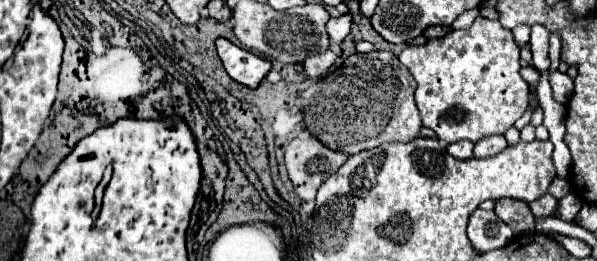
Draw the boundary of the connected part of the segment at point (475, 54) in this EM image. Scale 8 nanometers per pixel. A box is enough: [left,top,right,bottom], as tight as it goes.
[398,17,528,145]

